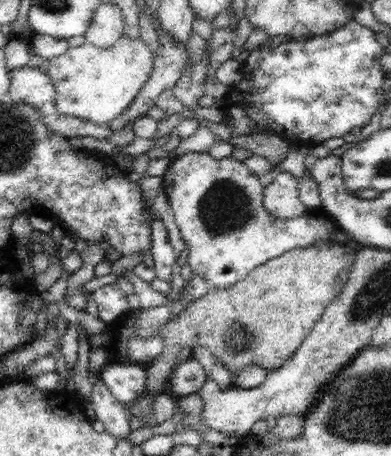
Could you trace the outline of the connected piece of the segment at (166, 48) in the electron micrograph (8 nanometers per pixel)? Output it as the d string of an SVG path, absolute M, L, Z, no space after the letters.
M157 14L152 16L152 26L158 33L160 50L156 54L150 78L146 80L146 84L135 96L134 102L124 110L123 114L116 121L106 125L112 129L112 132L142 118L148 109L156 104L159 94L165 88L174 88L189 62L186 44L175 42L163 31Z

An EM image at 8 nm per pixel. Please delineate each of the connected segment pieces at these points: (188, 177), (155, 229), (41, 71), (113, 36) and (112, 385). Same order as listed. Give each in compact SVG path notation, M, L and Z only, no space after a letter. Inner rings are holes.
M208 151L182 153L172 160L170 168L164 173L162 185L162 193L175 212L175 222L188 250L188 268L192 274L204 278L210 289L228 288L260 264L282 256L284 252L306 248L318 241L330 241L334 230L336 232L340 229L334 220L320 211L311 211L291 220L273 217L264 208L262 200L265 187L260 183L258 175L250 172L244 161L236 161L231 155L214 159Z
M154 219L152 224L152 248L151 255L154 261L155 274L160 280L172 282L172 266L176 262L176 252L170 239L168 239L168 230L160 219Z
M15 68L9 72L8 98L10 102L32 105L39 110L46 102L55 105L54 84L45 68Z
M100 2L85 34L86 42L96 48L112 48L125 34L121 10L115 4Z
M123 362L105 365L95 379L103 380L113 398L123 405L133 402L144 390L147 368Z

